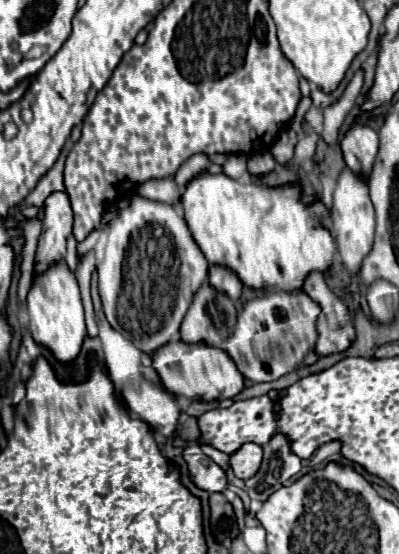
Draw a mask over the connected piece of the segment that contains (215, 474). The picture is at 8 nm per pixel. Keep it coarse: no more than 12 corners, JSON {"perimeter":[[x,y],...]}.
{"perimeter":[[184,455],[190,475],[210,493],[226,489],[224,469],[208,455]]}

